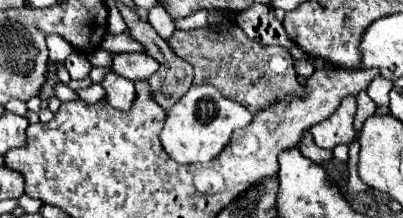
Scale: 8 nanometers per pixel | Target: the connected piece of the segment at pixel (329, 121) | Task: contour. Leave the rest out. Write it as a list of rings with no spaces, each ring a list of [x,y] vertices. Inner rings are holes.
[[[346,96],[330,118],[326,118],[310,128],[314,142],[320,148],[328,148],[328,150],[334,150],[338,144],[350,146],[352,140],[356,138],[354,114],[356,114],[356,100],[354,100],[354,96]]]

